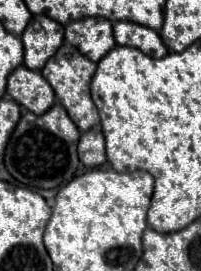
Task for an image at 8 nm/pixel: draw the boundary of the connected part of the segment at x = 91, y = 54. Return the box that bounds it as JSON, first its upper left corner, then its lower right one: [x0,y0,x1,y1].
[65,18,117,62]

